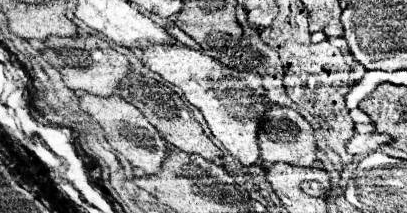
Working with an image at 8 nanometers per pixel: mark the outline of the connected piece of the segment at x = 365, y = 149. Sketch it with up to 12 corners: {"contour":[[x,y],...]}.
{"contour":[[353,135],[347,153],[365,157],[387,145],[387,135]]}

